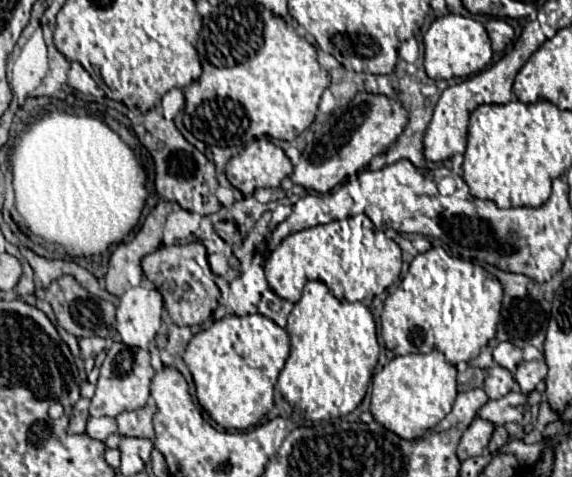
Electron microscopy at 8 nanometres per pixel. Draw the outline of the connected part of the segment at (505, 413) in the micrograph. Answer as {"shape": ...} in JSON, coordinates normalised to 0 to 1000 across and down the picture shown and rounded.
{"shape":[[[893,820],[869,841],[855,841],[837,862],[837,874],[851,878],[865,891],[879,891],[890,883],[911,883],[918,853],[921,853],[921,828],[911,820]]]}

